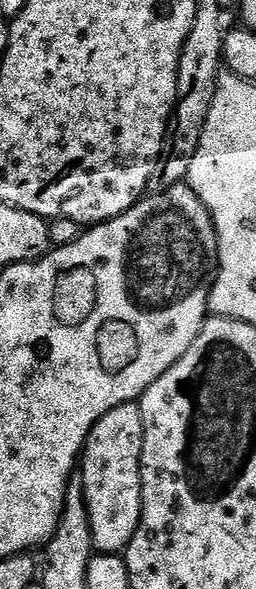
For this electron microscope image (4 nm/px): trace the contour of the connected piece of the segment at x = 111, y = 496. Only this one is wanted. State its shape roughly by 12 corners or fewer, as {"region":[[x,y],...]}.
{"region":[[138,402],[89,433],[81,478],[96,552],[126,552],[143,512]]}

